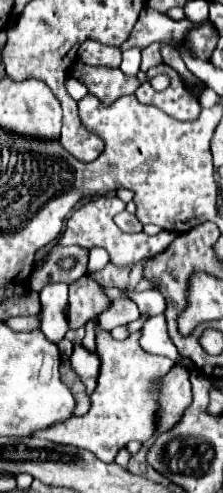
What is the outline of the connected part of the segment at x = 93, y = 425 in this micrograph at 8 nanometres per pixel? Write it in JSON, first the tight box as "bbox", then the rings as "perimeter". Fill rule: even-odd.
{"bbox":[35,331,175,463],"perimeter":[[[97,331],[97,353],[101,357],[101,371],[97,389],[91,395],[91,409],[83,417],[67,419],[49,431],[37,431],[35,437],[49,439],[53,443],[75,445],[97,455],[103,463],[113,463],[117,451],[129,441],[147,441],[157,427],[159,409],[159,379],[175,365],[169,357],[151,355],[141,349],[141,331],[135,331],[125,341],[115,341],[109,333]]]}

